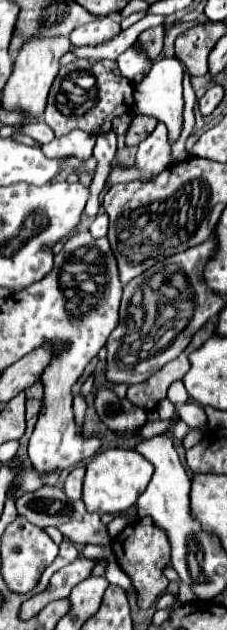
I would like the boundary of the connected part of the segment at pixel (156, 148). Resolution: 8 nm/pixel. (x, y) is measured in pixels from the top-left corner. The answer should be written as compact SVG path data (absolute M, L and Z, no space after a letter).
M157 124L153 134L149 134L139 144L139 152L133 168L113 170L107 180L107 186L119 182L131 182L131 180L147 180L159 174L169 164L171 164L171 144L167 140L167 128L163 128L163 124Z

